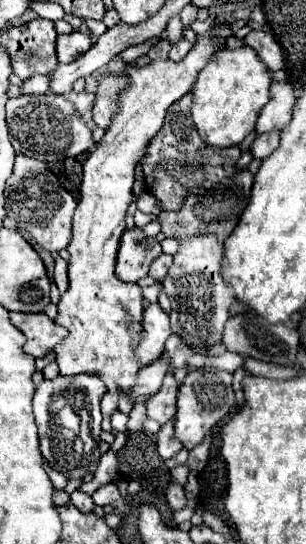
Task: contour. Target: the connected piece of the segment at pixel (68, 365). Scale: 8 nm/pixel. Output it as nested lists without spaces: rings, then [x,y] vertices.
[[[211,32],[205,36],[197,36],[197,44],[193,50],[183,58],[181,62],[173,60],[155,60],[145,68],[127,68],[129,78],[133,78],[133,86],[121,94],[121,110],[117,118],[113,120],[113,126],[105,132],[103,140],[97,144],[95,152],[87,158],[83,164],[83,184],[81,184],[81,202],[75,208],[75,218],[73,218],[73,238],[69,244],[69,290],[61,296],[57,308],[59,314],[55,318],[57,324],[65,326],[69,330],[69,336],[57,344],[55,350],[55,362],[59,366],[61,376],[77,376],[77,374],[89,374],[97,376],[105,382],[107,392],[101,398],[101,414],[103,420],[102,430],[111,430],[111,414],[119,408],[119,396],[131,398],[131,388],[137,382],[139,376],[139,360],[135,356],[135,348],[141,342],[141,320],[143,320],[143,294],[137,284],[123,282],[115,276],[115,258],[117,258],[117,246],[119,238],[125,230],[125,212],[129,202],[133,200],[133,170],[135,164],[141,160],[145,154],[147,142],[159,132],[167,108],[177,102],[181,96],[185,96],[197,78],[197,72],[209,62],[209,58],[215,54],[215,46],[211,44]]]

